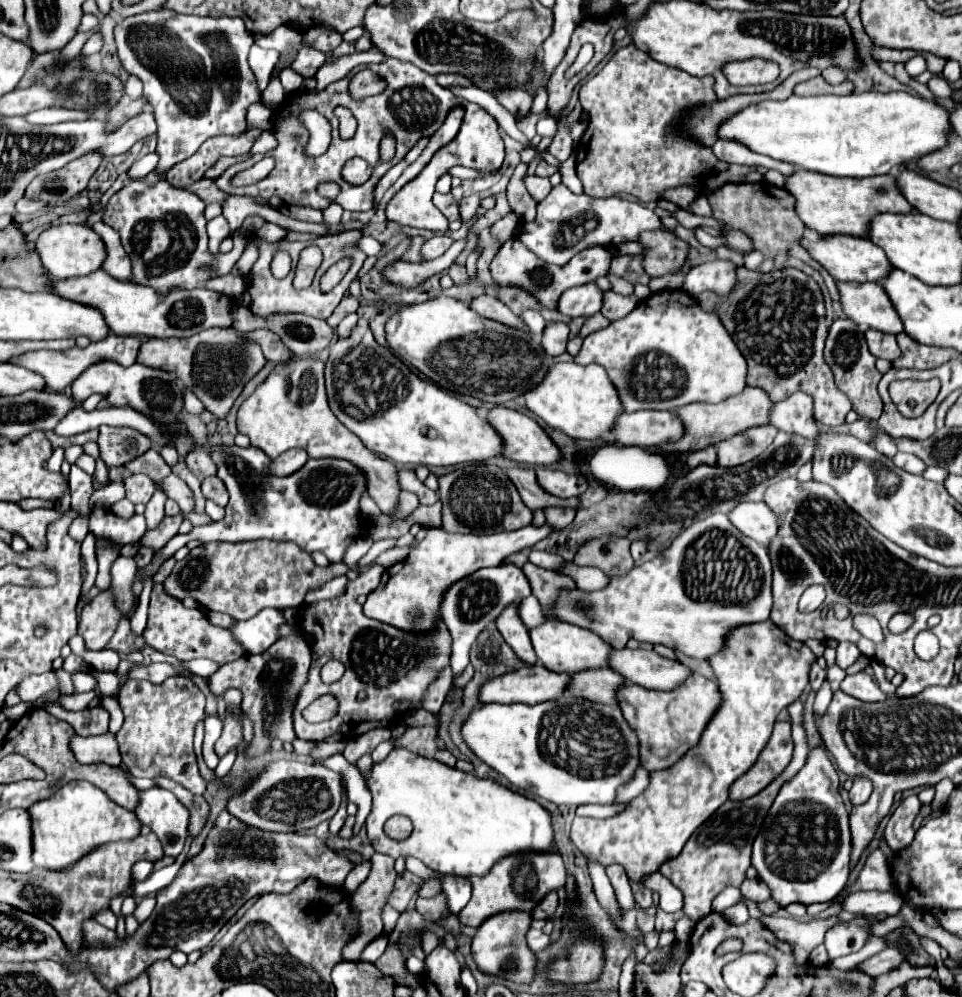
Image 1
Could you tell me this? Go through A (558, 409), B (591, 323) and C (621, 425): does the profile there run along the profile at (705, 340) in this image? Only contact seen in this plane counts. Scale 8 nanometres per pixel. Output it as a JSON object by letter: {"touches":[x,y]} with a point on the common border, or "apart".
{"A":{"touches":[606,376]},"B":{"touches":[597,330]},"C":{"touches":[646,409]}}

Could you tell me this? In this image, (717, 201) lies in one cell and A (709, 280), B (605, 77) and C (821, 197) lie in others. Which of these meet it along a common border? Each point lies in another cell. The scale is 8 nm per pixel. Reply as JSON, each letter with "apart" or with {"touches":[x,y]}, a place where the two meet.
{"A":"apart","B":{"touches":[722,185]},"C":{"touches":[794,207]}}

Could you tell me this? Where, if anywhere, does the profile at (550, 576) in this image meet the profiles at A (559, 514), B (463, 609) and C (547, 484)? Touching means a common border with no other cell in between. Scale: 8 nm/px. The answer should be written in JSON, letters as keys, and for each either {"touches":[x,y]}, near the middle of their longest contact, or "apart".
{"A":"apart","B":{"touches":[528,580]},"C":"apart"}

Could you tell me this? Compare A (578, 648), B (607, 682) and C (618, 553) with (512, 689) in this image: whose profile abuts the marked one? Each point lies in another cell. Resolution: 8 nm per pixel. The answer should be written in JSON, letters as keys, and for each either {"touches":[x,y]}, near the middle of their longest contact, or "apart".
{"A":{"touches":[550,669]},"B":{"touches":[568,683]},"C":"apart"}

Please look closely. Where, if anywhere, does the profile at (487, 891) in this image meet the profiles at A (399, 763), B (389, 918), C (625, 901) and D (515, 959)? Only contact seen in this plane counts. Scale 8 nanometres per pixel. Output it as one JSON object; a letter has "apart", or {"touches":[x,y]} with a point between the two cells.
{"A":{"touches":[509,854]},"B":"apart","C":"apart","D":{"touches":[501,912]}}

